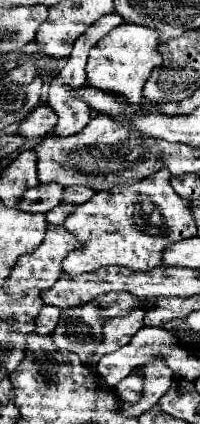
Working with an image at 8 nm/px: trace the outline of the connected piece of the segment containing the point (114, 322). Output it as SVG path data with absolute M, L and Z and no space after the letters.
M142 309L132 311L130 315L124 315L124 317L108 319L108 321L104 323L104 331L102 331L104 343L120 341L122 345L126 345L126 343L132 339L132 335L136 335L136 331L138 331L140 327L144 327L142 319L144 319Z

